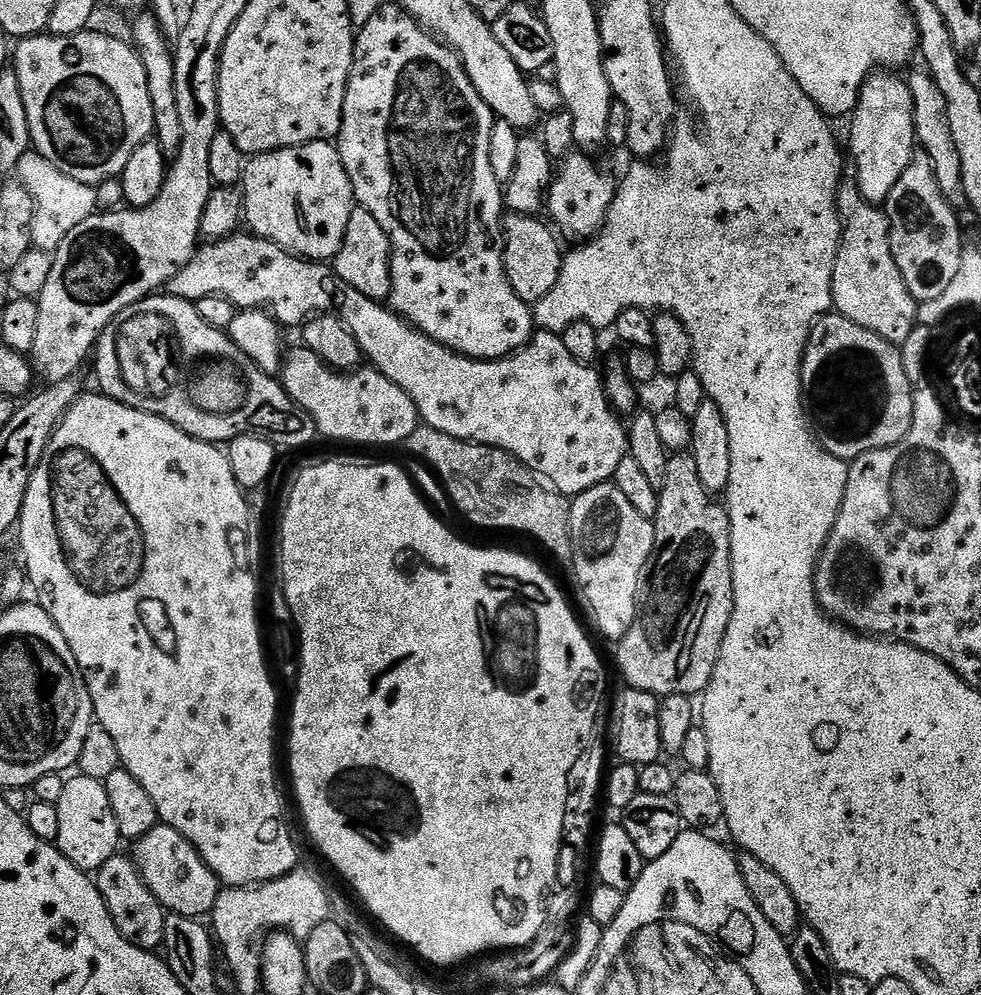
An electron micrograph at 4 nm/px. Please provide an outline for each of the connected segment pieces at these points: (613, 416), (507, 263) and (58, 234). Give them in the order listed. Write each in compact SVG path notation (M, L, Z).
M231 234L223 238L216 238L208 242L208 245L205 243L203 246L197 247L196 253L192 256L192 260L189 264L182 266L180 273L166 286L167 295L177 296L183 300L191 300L193 302L206 298L207 296L225 296L231 304L236 305L237 309L263 310L281 326L287 326L287 324L296 324L296 326L303 325L304 321L309 319L313 314L331 313L333 309L335 309L332 307L337 304L337 306L340 307L340 309L338 309L338 315L340 319L344 321L344 325L350 330L350 334L354 334L363 359L367 361L371 367L377 368L386 378L390 378L390 382L394 382L394 386L402 386L402 390L406 390L406 394L410 394L410 398L416 407L416 413L419 414L421 421L423 421L427 427L433 428L434 430L442 430L442 434L450 434L450 438L468 440L471 444L485 444L486 446L494 446L495 448L506 450L511 456L522 461L530 471L536 473L541 481L547 482L555 491L569 498L580 496L586 490L590 490L599 484L609 483L612 476L618 470L618 465L622 463L622 458L628 455L628 430L625 421L621 419L616 409L612 407L612 403L608 400L601 373L599 371L596 373L594 370L595 367L593 367L591 363L575 360L569 350L566 350L566 347L564 347L563 338L560 334L540 330L533 335L525 348L519 348L517 352L513 352L510 356L504 356L501 360L471 360L468 356L460 356L458 353L452 352L446 346L434 342L429 336L413 328L408 321L400 319L400 317L392 311L391 307L385 306L381 301L366 298L366 294L358 294L358 290L345 287L343 289L344 296L340 296L336 300L338 277L327 263L306 260L302 256L294 256L291 252L286 252L276 244L272 244L269 240L262 240L255 234L247 234L248 236L238 235L239 234Z
M515 214L505 215L502 220L504 273L514 294L518 294L518 298L522 298L529 306L534 306L554 288L554 282L558 280L558 274L564 265L565 253L560 252L560 244L556 241L557 233L542 221L535 216Z
M29 150L18 162L15 170L19 183L30 194L34 202L34 222L32 223L32 243L37 249L55 253L60 243L74 230L74 226L82 226L86 218L97 215L96 192L91 184L78 182L78 178L70 178L70 174L62 174L58 166L54 166L42 154Z

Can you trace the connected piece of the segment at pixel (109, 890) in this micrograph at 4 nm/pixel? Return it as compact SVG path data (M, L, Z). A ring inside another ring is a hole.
M118 854L114 858L110 858L110 862L106 862L100 867L99 872L95 873L94 879L97 890L106 902L106 910L110 910L110 918L114 918L114 926L118 926L118 934L122 934L122 938L126 938L126 942L130 942L139 948L159 949L164 943L166 909L158 902L158 898L154 898L154 894L150 894L146 882L142 882L135 862L127 855Z

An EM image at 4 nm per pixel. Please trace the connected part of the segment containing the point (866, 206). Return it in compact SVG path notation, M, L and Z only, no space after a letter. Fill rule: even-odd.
M852 182L841 183L836 194L836 209L840 211L840 245L832 271L833 309L850 318L850 322L862 326L862 330L870 330L886 342L903 346L906 338L910 338L910 334L918 327L918 301L910 294L910 290L906 290L906 282L902 282L902 274L898 274L898 266L890 254L885 209L871 204Z

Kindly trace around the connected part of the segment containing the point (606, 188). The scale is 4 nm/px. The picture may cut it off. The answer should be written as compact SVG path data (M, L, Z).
M580 150L565 155L562 160L564 165L561 168L559 165L558 171L553 175L551 183L546 188L547 215L552 215L553 221L551 220L551 223L561 233L564 231L568 236L584 236L580 238L591 238L595 236L604 227L604 221L608 218L608 207L612 204L612 199L616 197L617 181L615 179L612 181L588 156L591 155L585 154Z

